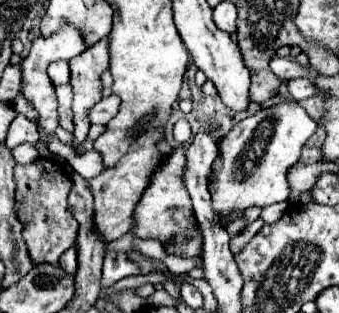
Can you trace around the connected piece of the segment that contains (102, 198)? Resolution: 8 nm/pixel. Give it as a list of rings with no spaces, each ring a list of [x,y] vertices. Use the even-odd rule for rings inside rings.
[[[148,129],[132,143],[132,147],[124,155],[124,159],[120,159],[120,163],[116,163],[114,167],[108,167],[104,173],[90,179],[90,189],[94,193],[94,207],[96,207],[94,221],[106,241],[114,241],[116,237],[122,237],[132,229],[132,211],[134,211],[136,203],[140,201],[144,189],[148,187],[152,171],[166,157],[166,153],[162,153],[158,147],[160,141],[162,141],[162,131]]]

